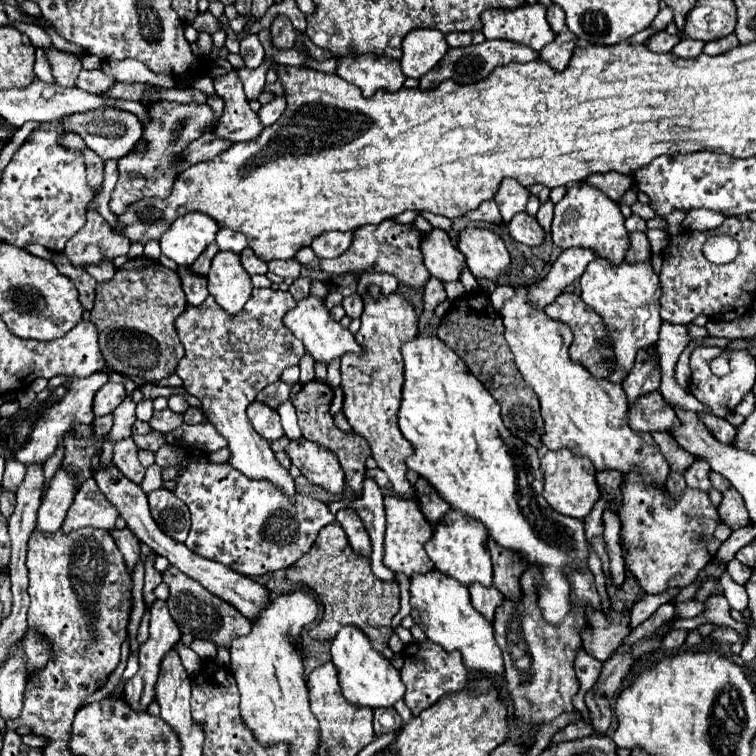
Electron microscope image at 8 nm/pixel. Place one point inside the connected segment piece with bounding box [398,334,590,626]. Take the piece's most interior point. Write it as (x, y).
(461, 446)

